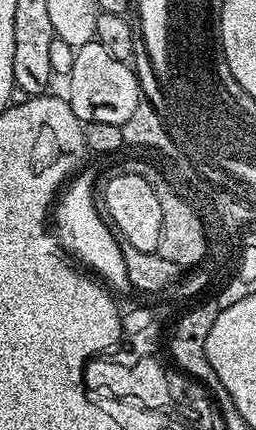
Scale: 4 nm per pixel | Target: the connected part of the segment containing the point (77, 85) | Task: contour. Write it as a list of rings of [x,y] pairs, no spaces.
[[[96,40],[83,42],[76,47],[77,55],[69,66],[69,94],[67,101],[71,112],[86,124],[98,121],[101,124],[113,124],[122,127],[142,109],[142,88],[138,82],[136,69],[123,60],[115,60],[103,44]]]

